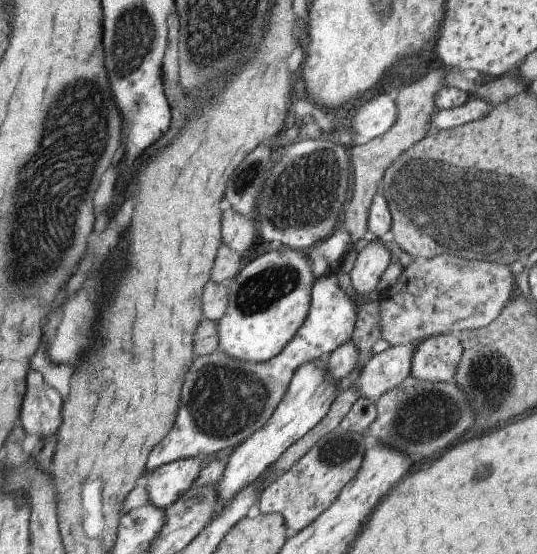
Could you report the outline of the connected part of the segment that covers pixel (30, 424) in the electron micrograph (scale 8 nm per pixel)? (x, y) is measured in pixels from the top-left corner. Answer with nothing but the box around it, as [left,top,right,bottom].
[20,370,60,438]

